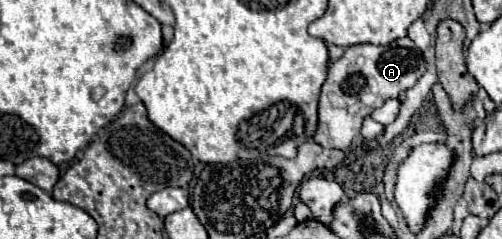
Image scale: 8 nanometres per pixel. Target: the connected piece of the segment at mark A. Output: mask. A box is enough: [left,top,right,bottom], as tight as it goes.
[314,37,424,149]

